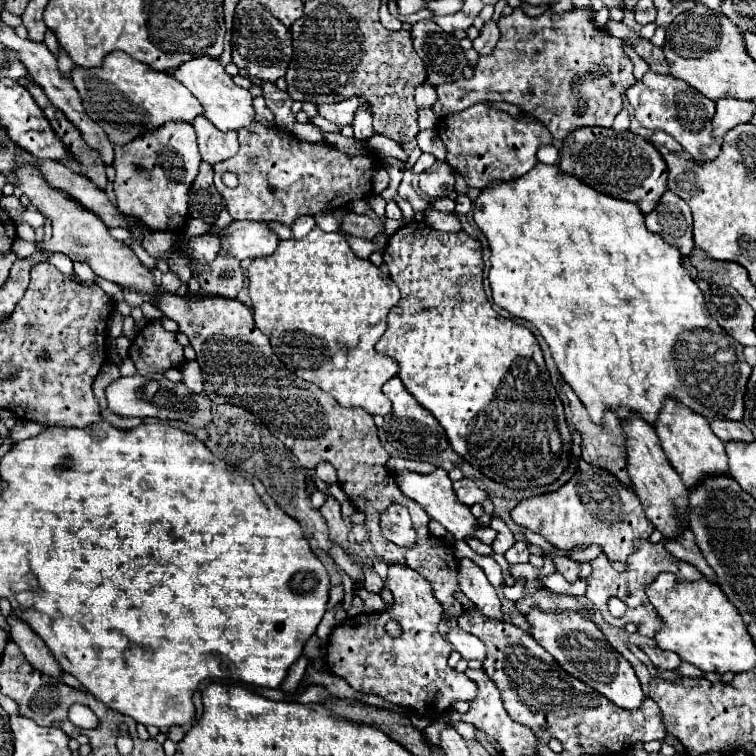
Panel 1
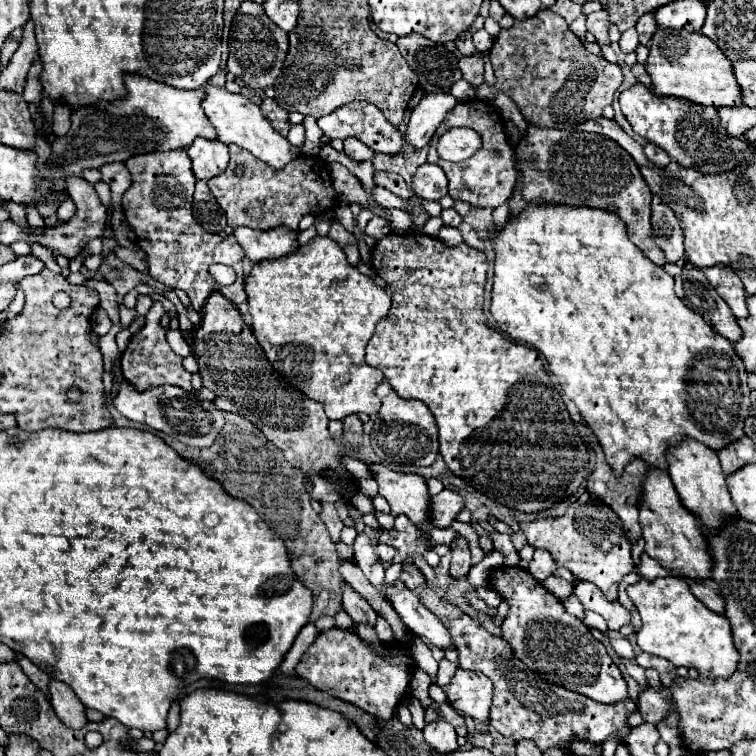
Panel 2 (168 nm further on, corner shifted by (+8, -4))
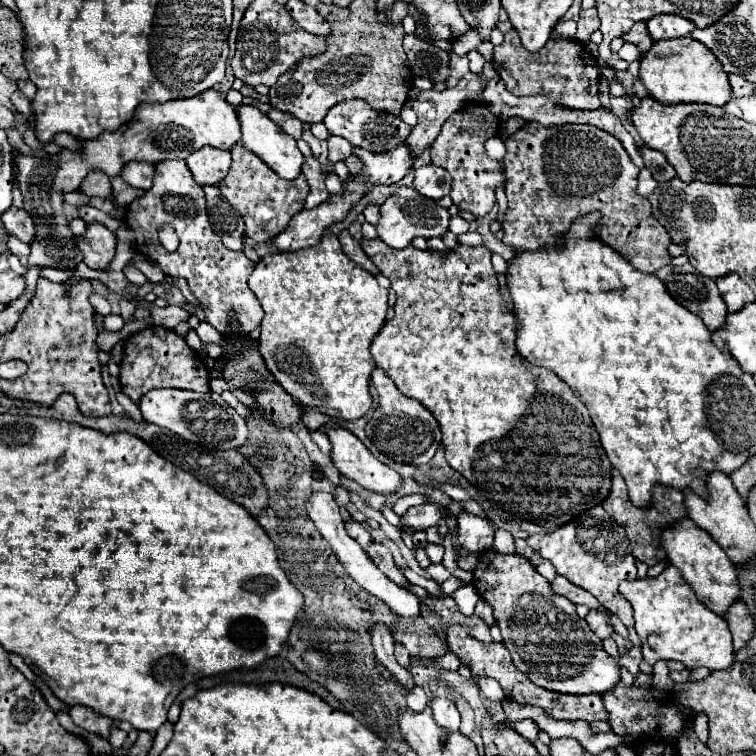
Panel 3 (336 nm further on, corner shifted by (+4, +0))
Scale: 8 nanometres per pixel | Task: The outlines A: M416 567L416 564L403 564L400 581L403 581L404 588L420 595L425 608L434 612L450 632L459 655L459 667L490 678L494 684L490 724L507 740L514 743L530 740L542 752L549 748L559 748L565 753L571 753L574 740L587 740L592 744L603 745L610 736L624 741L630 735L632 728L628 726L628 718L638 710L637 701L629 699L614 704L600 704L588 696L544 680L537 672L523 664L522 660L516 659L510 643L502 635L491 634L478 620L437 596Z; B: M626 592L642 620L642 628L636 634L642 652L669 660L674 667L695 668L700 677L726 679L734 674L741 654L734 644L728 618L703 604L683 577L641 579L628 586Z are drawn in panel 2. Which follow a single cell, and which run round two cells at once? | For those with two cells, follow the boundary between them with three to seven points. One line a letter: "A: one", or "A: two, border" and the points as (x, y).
A: one
B: one

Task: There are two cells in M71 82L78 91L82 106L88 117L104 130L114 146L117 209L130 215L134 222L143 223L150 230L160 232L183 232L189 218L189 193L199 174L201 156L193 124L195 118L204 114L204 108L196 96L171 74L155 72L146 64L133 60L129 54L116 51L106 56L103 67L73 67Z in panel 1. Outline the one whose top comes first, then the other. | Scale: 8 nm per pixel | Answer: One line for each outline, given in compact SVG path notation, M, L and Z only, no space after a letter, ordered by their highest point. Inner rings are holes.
M116 51L106 56L103 67L82 69L74 66L71 73L72 85L78 91L86 114L102 127L114 147L124 147L166 123L193 124L195 118L204 114L202 104L184 84L171 74L152 71L125 52Z
M166 123L164 127L150 131L140 136L124 147L114 147L114 161L116 180L114 192L116 193L117 209L119 213L130 215L134 222L143 223L150 230L160 232L183 232L189 218L189 193L199 174L201 156L198 149L197 137L194 127L187 123Z

